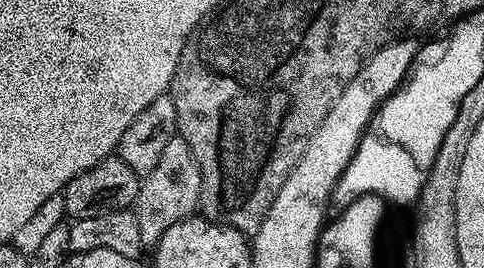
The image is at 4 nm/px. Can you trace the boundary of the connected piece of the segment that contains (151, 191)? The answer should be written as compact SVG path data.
M175 134L165 143L160 158L149 165L150 173L141 177L136 201L132 211L136 222L140 222L140 238L143 242L157 242L176 222L188 220L199 211L198 199L202 175L200 166L196 166L196 158L192 158L192 150L188 150L188 142Z

